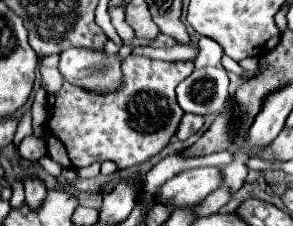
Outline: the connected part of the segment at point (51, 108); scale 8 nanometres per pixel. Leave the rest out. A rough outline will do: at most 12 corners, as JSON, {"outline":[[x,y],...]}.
{"outline":[[124,59],[124,87],[86,93],[38,67],[42,139],[64,169],[160,153],[192,61]]}

